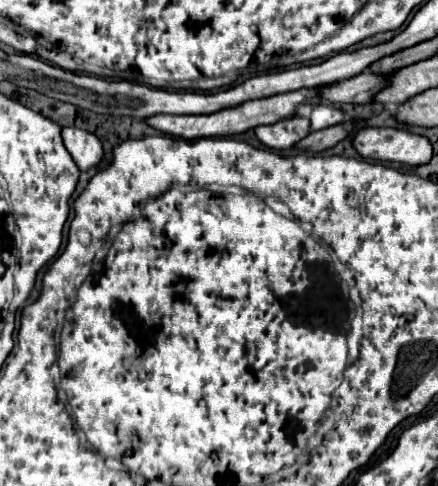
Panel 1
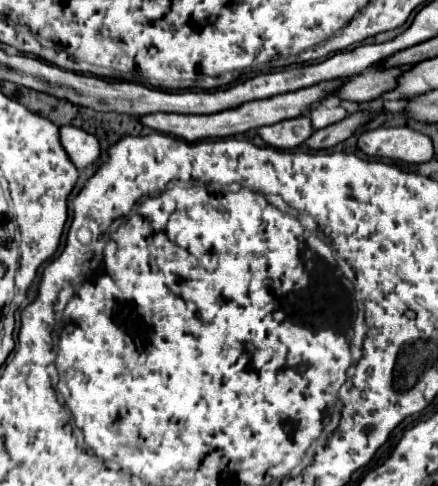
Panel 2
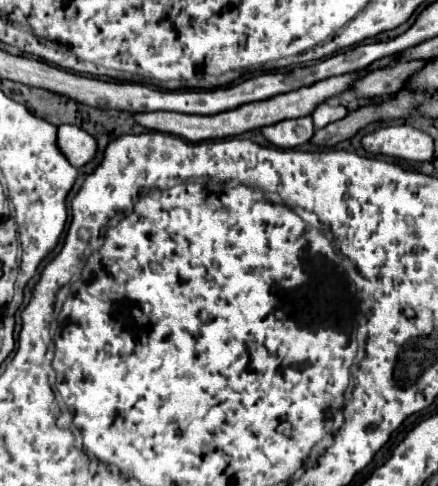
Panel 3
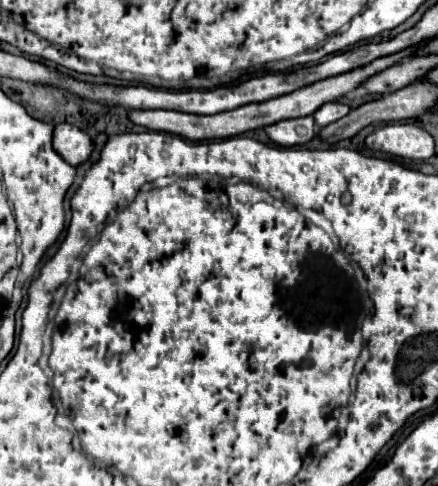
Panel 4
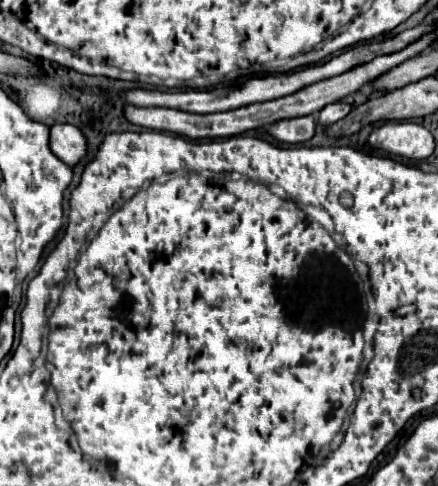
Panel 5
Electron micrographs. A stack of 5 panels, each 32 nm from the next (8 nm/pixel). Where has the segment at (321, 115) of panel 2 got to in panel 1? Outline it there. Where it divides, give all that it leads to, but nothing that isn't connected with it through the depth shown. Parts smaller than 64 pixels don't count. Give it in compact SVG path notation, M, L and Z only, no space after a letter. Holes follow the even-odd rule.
M318 104L310 114L312 132L320 130L320 128L328 128L332 124L340 124L342 120L344 120L344 110L342 108L330 108L330 106L322 106L322 104Z

